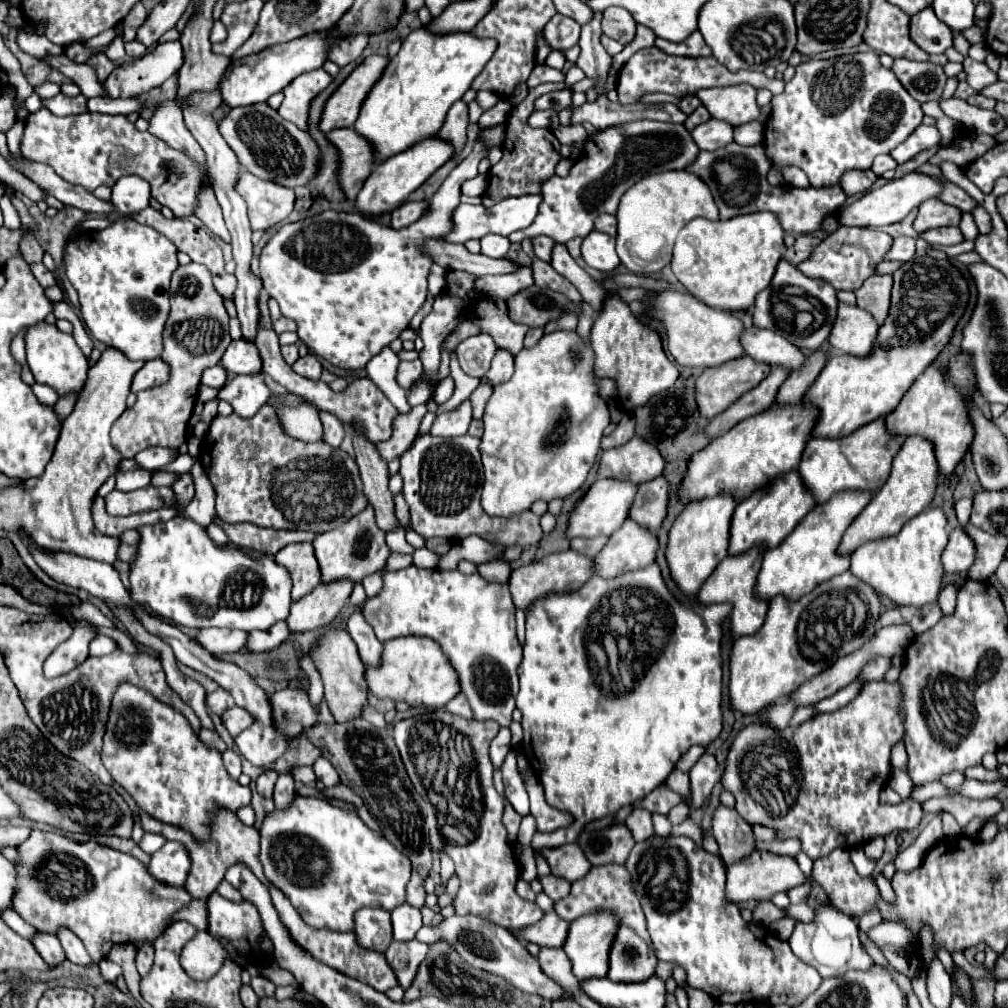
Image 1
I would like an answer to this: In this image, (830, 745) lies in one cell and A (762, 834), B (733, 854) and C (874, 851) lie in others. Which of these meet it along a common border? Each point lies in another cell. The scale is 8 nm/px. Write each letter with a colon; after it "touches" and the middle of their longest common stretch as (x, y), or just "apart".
A: touches (769, 826)
B: touches (743, 818)
C: touches (872, 838)

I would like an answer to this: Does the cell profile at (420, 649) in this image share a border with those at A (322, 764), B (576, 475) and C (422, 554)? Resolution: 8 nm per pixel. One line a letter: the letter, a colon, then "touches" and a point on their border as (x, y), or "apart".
A: apart
B: apart
C: apart

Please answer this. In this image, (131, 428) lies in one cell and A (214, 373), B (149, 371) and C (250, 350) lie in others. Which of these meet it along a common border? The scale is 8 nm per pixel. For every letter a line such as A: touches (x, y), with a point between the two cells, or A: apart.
A: touches (205, 369)
B: touches (164, 382)
C: touches (224, 352)

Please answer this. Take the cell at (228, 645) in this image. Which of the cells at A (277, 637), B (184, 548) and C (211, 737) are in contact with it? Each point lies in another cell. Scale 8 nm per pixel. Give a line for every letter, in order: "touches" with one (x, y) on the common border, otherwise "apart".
A: touches (247, 641)
B: touches (225, 627)
C: apart

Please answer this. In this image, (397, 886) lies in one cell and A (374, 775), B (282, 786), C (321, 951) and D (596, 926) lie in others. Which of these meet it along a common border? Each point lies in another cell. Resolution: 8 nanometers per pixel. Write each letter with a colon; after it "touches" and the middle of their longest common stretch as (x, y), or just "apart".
A: touches (403, 854)
B: touches (287, 803)
C: touches (301, 915)
D: apart

